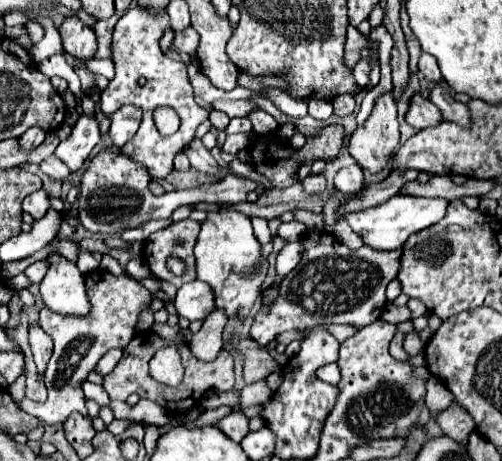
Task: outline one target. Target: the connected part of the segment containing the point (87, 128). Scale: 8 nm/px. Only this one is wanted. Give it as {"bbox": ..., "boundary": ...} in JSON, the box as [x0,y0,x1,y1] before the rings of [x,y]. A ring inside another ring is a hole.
{"bbox":[56,115,100,171],"boundary":[[[80,115],[72,135],[56,147],[56,157],[60,157],[70,167],[70,171],[78,171],[98,141],[100,131],[96,119]]]}

